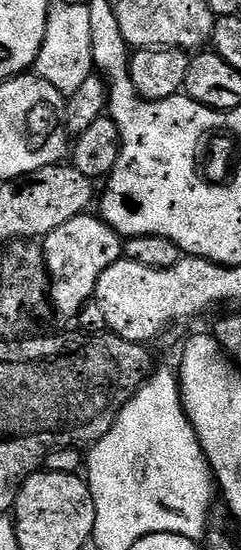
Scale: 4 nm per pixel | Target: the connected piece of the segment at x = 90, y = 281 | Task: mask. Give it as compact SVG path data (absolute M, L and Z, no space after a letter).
M86 214L71 218L71 222L63 222L59 230L51 230L51 234L43 237L43 251L45 254L45 271L49 274L51 285L51 304L57 307L61 316L76 317L86 304L94 299L99 278L103 278L103 270L111 266L123 256L123 237L112 226L97 214Z

